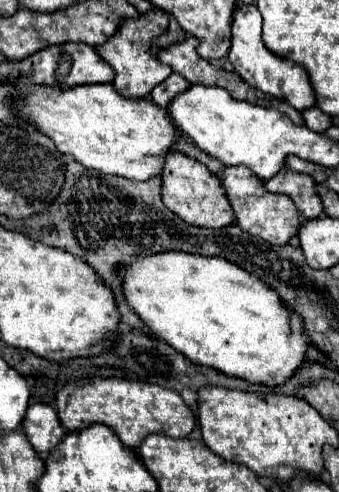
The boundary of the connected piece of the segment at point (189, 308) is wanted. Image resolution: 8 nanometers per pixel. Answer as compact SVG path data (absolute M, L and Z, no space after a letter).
M160 252L152 256L136 256L126 264L122 278L122 292L126 304L140 316L150 332L170 344L174 350L184 354L196 364L216 368L228 376L238 376L248 382L260 382L276 386L286 382L296 368L304 362L310 346L304 336L302 322L298 332L290 330L290 312L280 302L278 294L260 282L260 278L240 270L236 264L220 256L192 256L186 252Z

